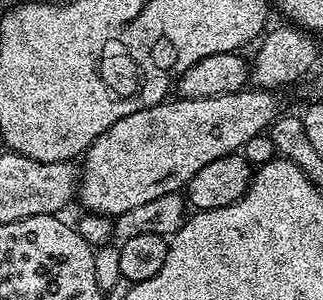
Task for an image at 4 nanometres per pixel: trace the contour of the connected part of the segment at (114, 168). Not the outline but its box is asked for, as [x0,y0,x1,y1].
[76,90,280,218]

